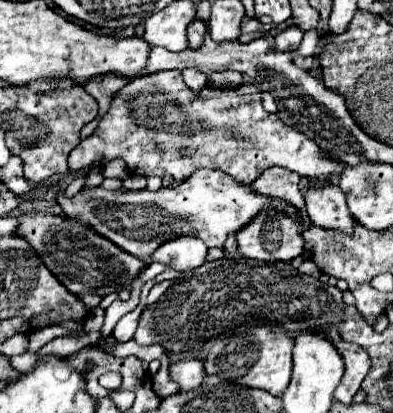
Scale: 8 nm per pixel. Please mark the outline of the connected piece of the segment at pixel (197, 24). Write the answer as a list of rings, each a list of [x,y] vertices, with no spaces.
[[[192,20],[190,24],[188,24],[186,33],[189,47],[192,49],[197,49],[201,46],[204,36],[206,36],[206,24],[202,22],[202,20]]]

